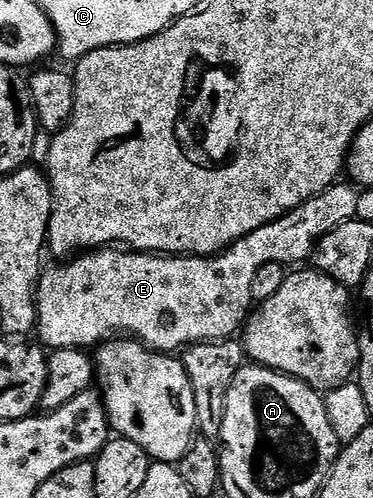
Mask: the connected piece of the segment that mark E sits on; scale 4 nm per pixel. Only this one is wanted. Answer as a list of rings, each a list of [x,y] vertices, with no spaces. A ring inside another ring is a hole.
[[[344,184],[333,185],[331,189],[317,197],[311,197],[297,209],[282,215],[277,221],[266,223],[266,227],[258,227],[258,231],[250,231],[250,235],[234,242],[230,248],[215,257],[181,257],[133,251],[127,247],[101,247],[81,252],[67,263],[56,263],[53,269],[45,268],[40,274],[40,284],[36,286],[39,340],[49,350],[88,351],[121,335],[131,335],[151,349],[172,355],[187,346],[197,345],[199,341],[226,341],[235,338],[253,312],[254,278],[258,276],[260,268],[266,267],[266,263],[296,267],[307,262],[312,256],[312,248],[320,242],[322,235],[330,235],[334,227],[357,216],[357,190],[351,184]]]

